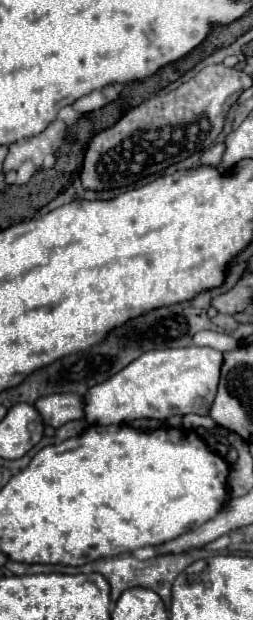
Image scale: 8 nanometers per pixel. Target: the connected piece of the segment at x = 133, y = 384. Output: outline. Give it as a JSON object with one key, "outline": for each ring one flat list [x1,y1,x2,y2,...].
{"outline":[[190,345,180,349,148,351,124,367,120,373,86,393,86,421,90,425,116,425,134,419,168,419,176,413,198,414,194,411,194,399,206,397,213,403,222,363,224,355,212,347]]}

